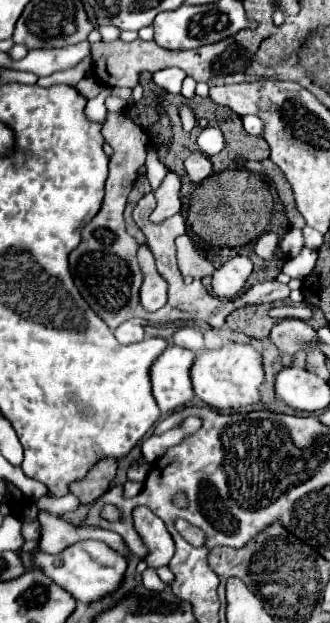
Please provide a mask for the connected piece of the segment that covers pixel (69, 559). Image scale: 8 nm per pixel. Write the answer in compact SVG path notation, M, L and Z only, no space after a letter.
M96 540L78 542L60 554L36 552L34 564L40 566L48 578L52 578L58 586L68 590L78 602L82 602L86 606L116 592L120 588L120 584L124 580L124 572L128 568L128 562L120 554L108 550L108 546L104 546L104 542L96 542Z

